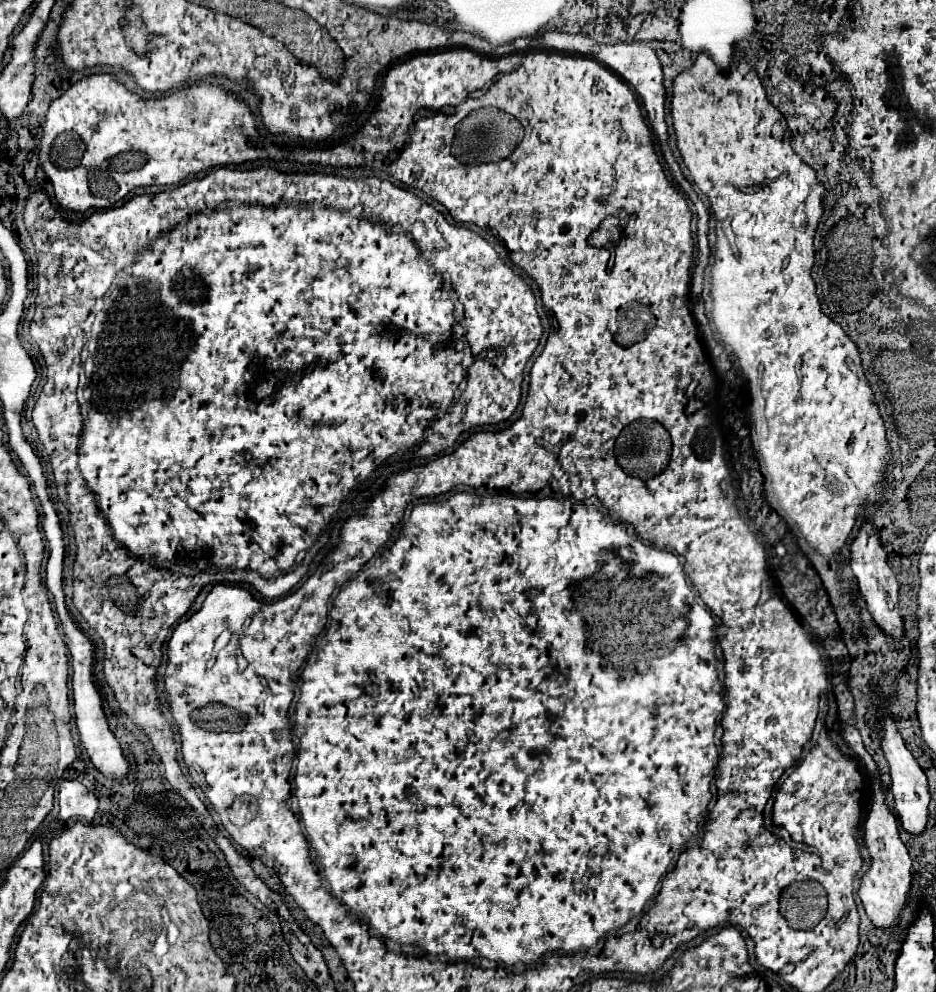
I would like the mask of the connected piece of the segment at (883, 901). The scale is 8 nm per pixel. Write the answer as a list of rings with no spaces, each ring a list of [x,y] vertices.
[[[880,781],[874,783],[872,807],[864,821],[864,843],[872,857],[872,867],[862,877],[858,897],[864,905],[866,915],[872,919],[874,927],[890,929],[890,925],[898,919],[900,911],[908,903],[908,893],[912,887],[912,859],[908,855],[908,849],[904,847],[904,843],[898,837],[898,821],[884,803],[884,795],[880,791]]]

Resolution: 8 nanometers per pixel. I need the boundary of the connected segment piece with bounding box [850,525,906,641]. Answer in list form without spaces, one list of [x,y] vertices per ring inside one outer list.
[[[864,525],[856,537],[856,541],[850,547],[852,555],[850,555],[850,565],[852,565],[852,573],[858,579],[858,589],[866,601],[868,613],[872,615],[874,623],[878,625],[878,629],[890,637],[892,641],[900,641],[904,639],[906,631],[904,631],[904,619],[900,615],[900,605],[898,605],[898,581],[896,575],[892,573],[888,561],[886,561],[886,553],[878,541],[878,535],[874,531],[874,527]]]

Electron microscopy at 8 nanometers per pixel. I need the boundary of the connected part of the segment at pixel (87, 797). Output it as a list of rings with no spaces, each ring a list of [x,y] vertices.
[[[62,781],[58,789],[58,805],[62,821],[68,821],[72,817],[92,821],[98,811],[98,799],[78,781]]]

